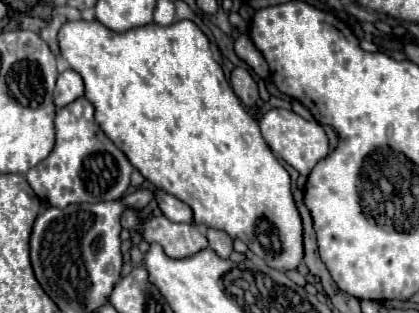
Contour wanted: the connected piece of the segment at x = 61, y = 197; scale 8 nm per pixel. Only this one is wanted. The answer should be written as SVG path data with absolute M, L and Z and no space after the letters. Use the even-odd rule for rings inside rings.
M77 98L69 106L61 108L55 116L55 130L57 130L57 142L53 152L41 162L37 168L31 168L27 172L27 182L35 190L39 198L45 198L51 206L69 206L77 202L105 202L105 200L117 200L125 194L129 188L129 178L133 172L131 162L127 156L103 134L95 120L95 106L87 98Z

